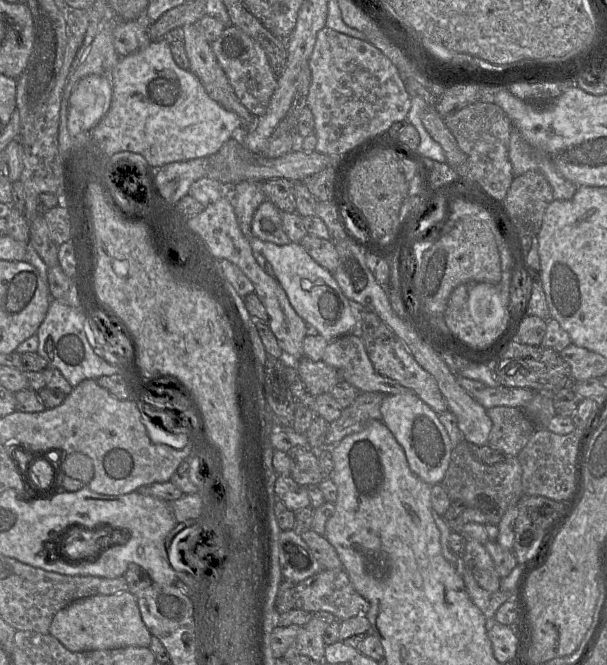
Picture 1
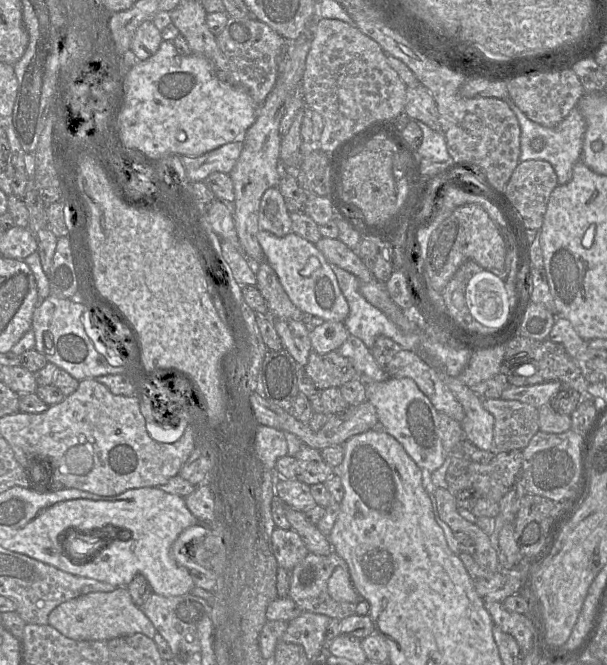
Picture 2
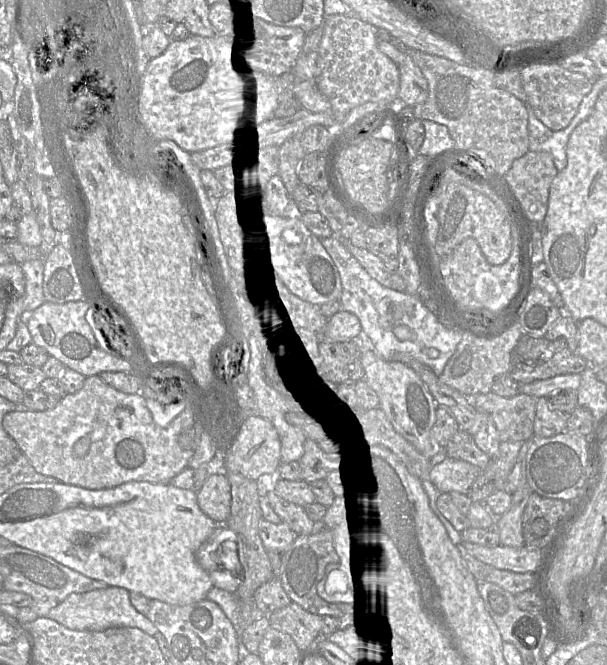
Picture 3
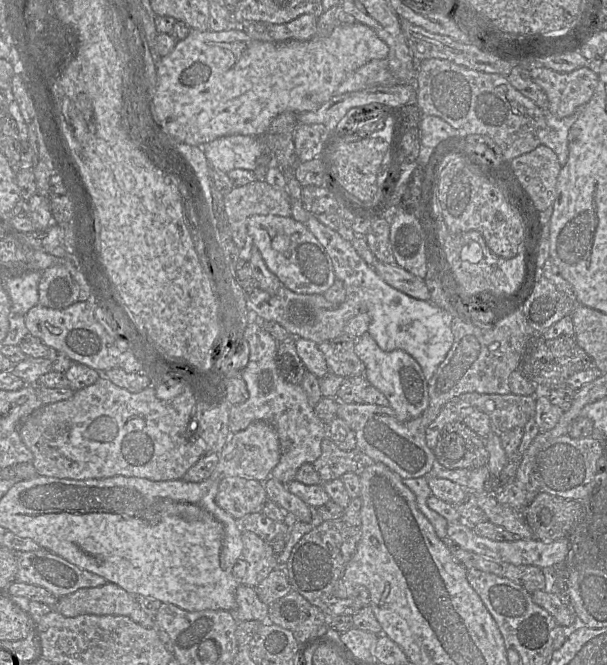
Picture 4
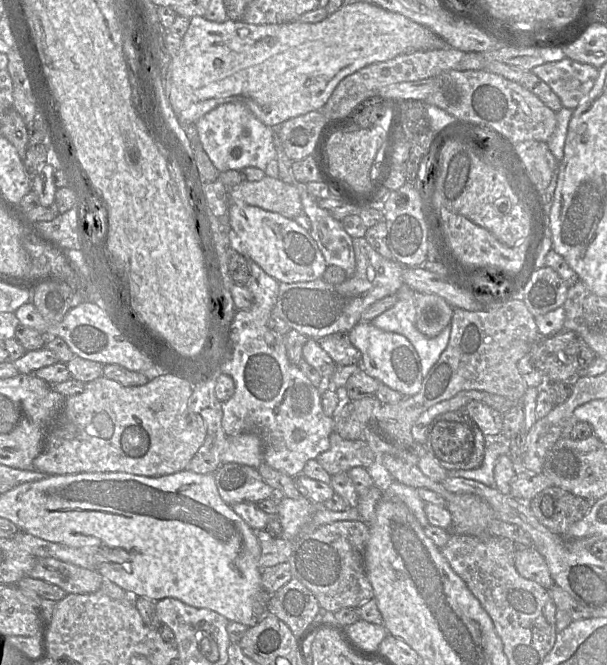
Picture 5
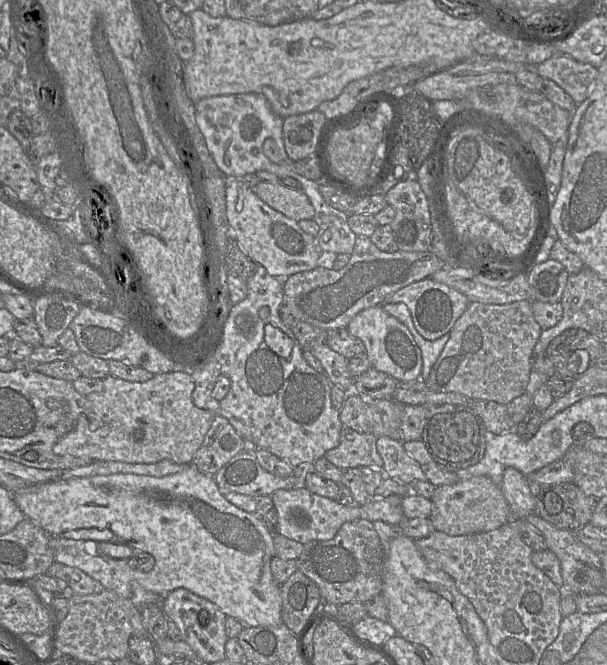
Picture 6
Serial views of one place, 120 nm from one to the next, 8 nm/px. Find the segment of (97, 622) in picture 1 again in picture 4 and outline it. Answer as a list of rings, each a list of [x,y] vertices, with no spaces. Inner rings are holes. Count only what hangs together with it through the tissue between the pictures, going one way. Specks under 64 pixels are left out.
[[[111,582],[103,586],[78,589],[59,598],[53,609],[65,617],[82,614],[121,615],[144,628],[156,628],[155,620],[142,610],[133,595]]]

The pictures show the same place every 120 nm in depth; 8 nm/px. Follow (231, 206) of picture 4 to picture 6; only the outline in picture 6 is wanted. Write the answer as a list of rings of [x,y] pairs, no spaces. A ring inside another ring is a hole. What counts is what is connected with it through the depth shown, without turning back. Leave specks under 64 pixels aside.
[[[261,181],[250,188],[271,208],[295,221],[313,219],[315,209],[304,191],[297,191],[281,182]]]

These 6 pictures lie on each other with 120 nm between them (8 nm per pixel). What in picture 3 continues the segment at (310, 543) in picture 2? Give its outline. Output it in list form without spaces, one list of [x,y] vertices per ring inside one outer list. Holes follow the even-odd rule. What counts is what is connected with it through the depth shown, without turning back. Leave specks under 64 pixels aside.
[[[269,491],[267,498],[275,512],[297,535],[310,535],[325,528],[324,524],[312,520],[303,506],[285,500],[275,491]]]

